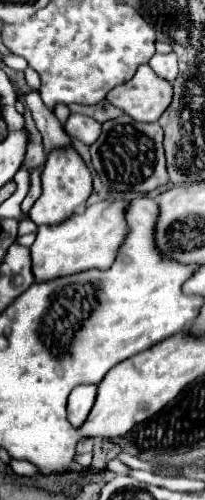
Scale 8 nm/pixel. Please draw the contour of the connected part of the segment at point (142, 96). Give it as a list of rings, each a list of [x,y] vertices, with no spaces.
[[[145,64],[129,82],[113,88],[107,100],[137,122],[157,122],[171,104],[171,96],[173,86]]]

